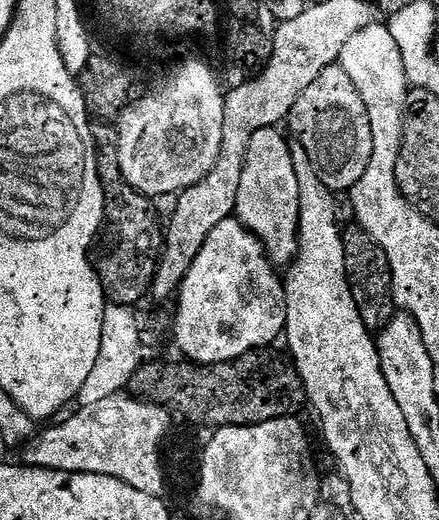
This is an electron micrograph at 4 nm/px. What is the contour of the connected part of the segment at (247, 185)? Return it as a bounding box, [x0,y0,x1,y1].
[235,127,301,265]

